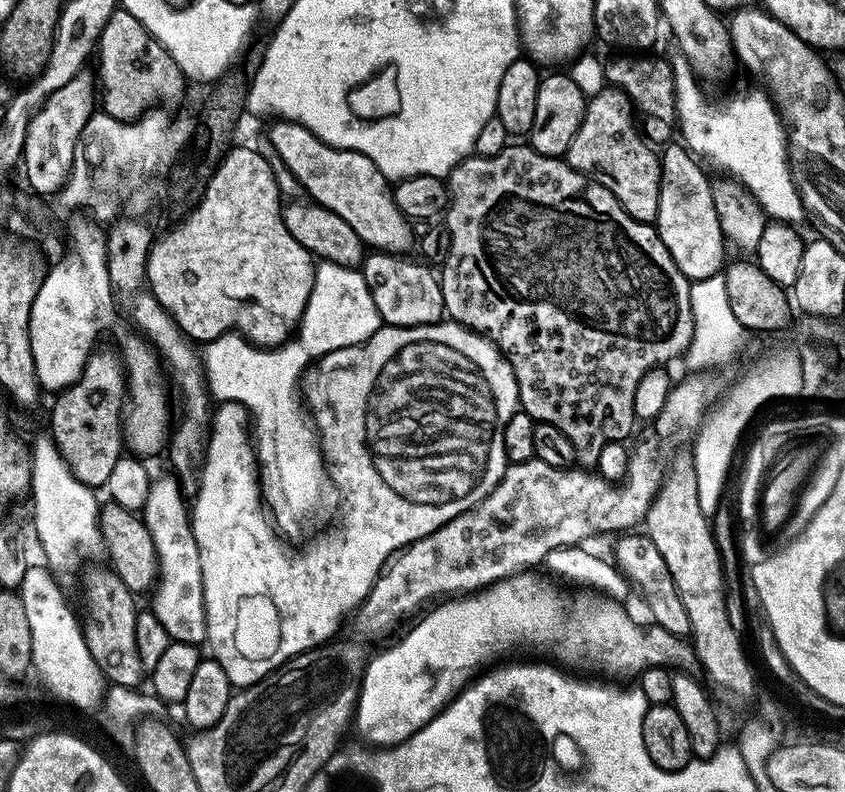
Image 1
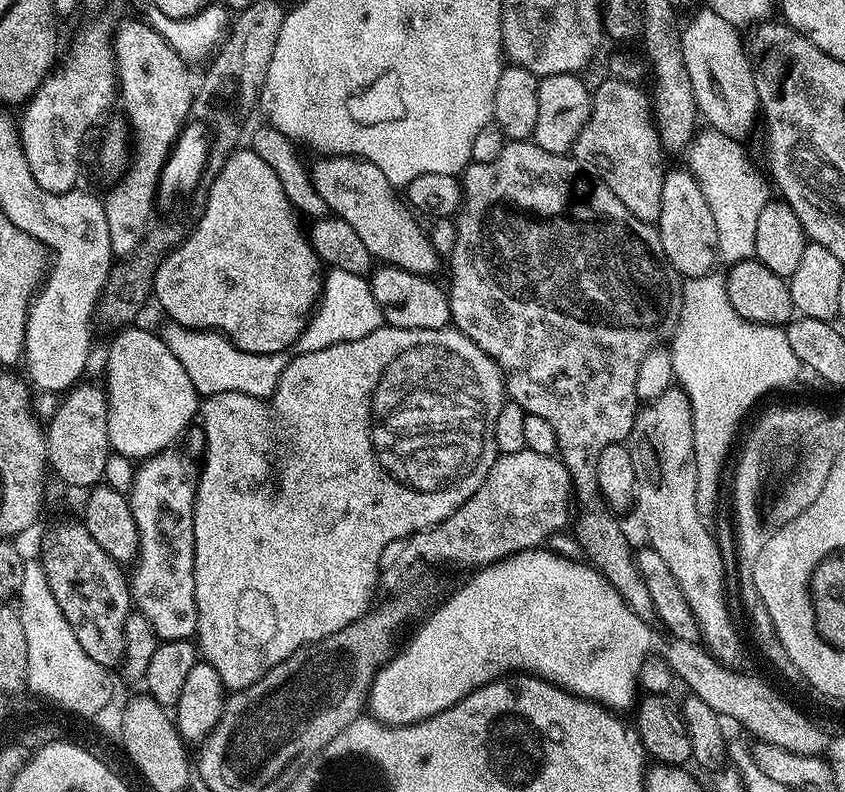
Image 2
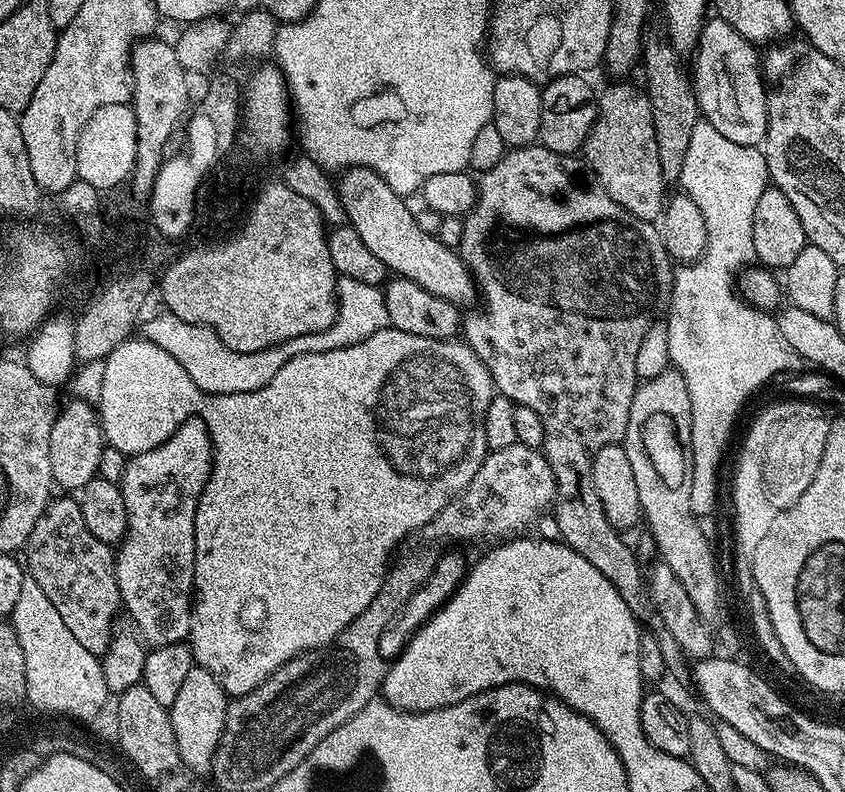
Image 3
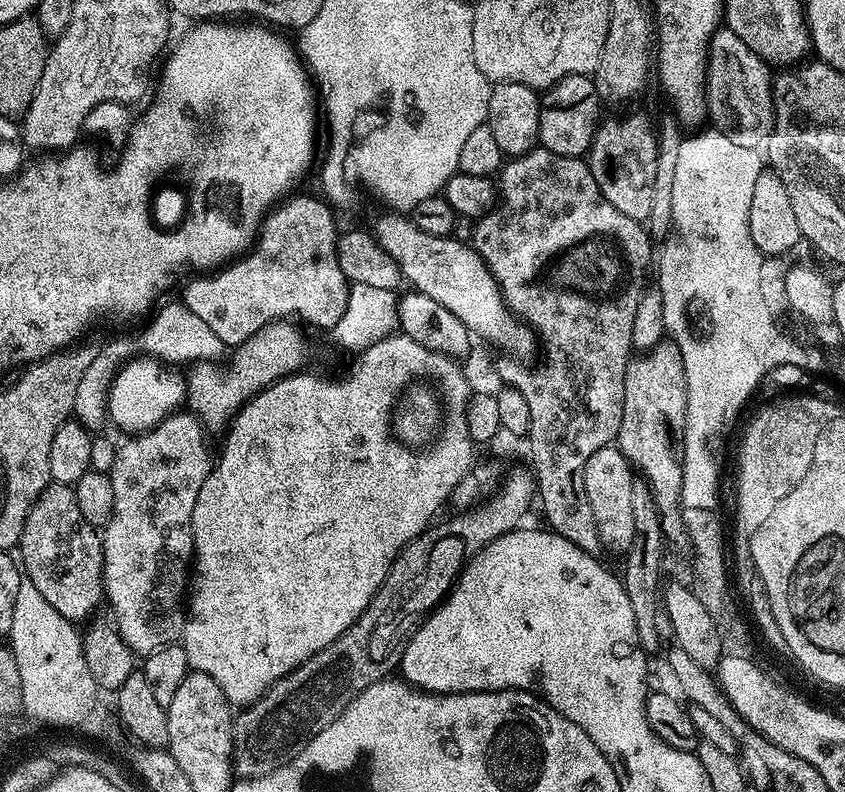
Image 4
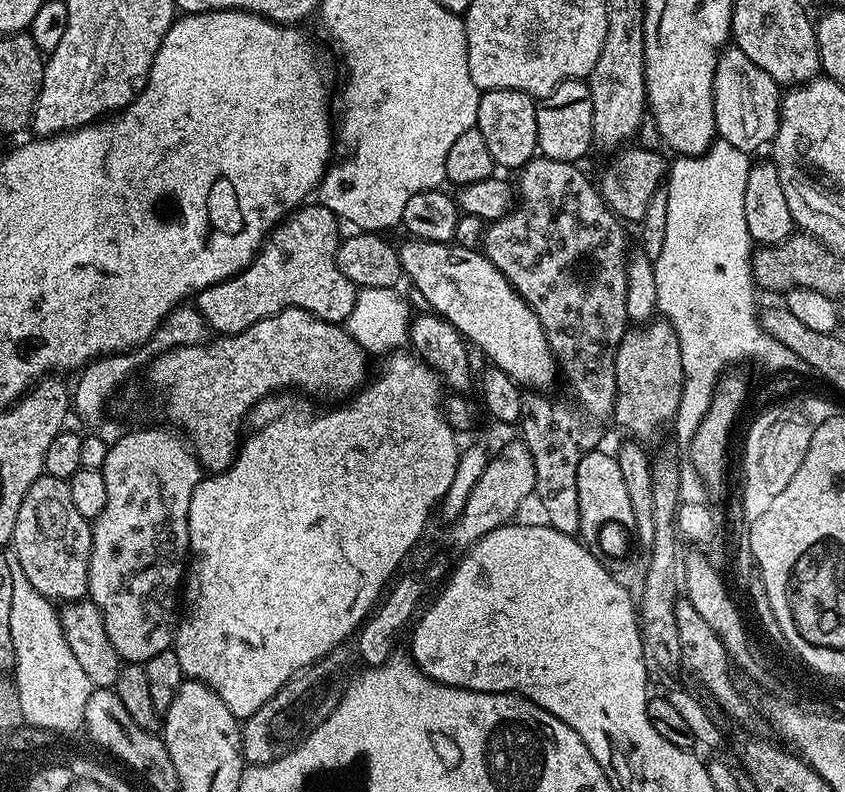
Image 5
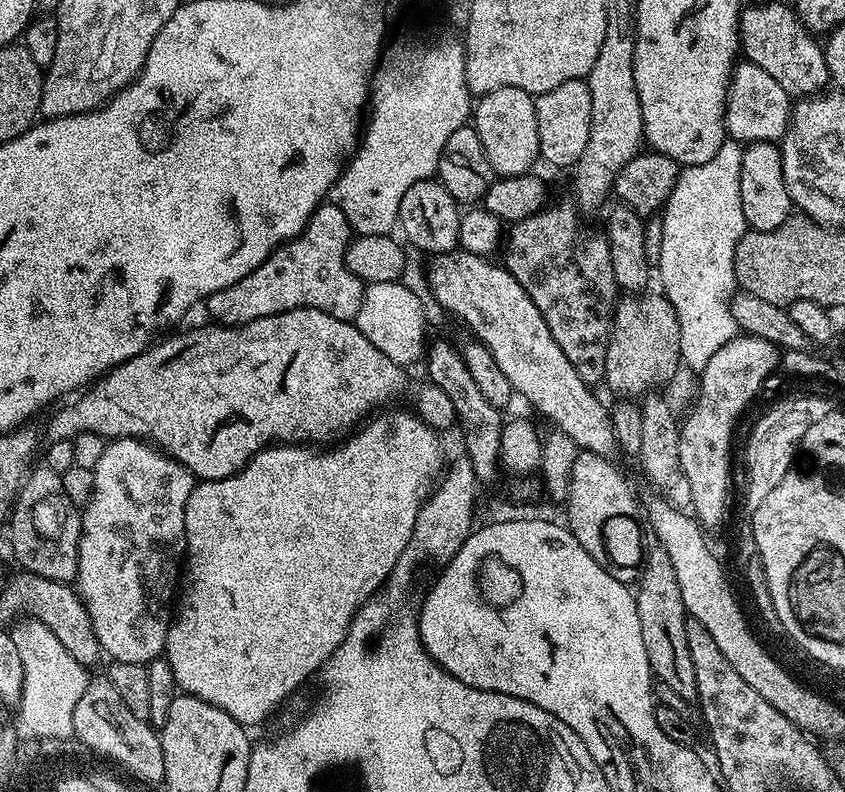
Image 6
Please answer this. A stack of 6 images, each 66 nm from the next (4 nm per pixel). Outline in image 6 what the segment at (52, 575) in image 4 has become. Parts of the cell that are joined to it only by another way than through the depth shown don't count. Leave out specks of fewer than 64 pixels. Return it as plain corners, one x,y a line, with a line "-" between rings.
46,466
33,467
20,485
20,492
10,513
12,552
20,563
19,567
42,578
75,581
81,515
81,509
74,502
70,502
70,497
66,495
60,473

